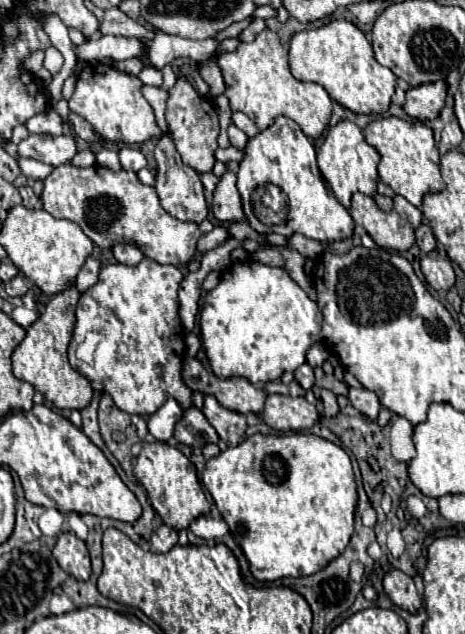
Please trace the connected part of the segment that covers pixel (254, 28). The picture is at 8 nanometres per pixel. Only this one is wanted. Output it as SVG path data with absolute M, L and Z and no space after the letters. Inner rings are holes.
M254 19L254 21L252 21L252 23L238 35L238 41L246 41L246 43L250 43L250 41L254 41L254 37L256 37L262 29L266 29L264 19Z

